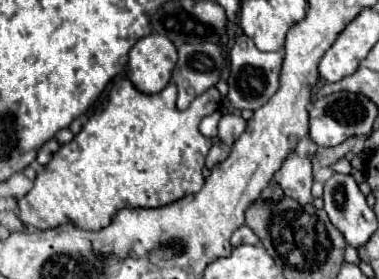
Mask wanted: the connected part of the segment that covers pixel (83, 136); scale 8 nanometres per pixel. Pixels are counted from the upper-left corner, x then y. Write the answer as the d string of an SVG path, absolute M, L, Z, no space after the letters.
M127 77L113 81L107 105L89 117L81 131L53 155L53 159L37 173L33 189L17 201L19 219L35 229L51 229L63 223L73 223L87 231L99 231L109 225L111 217L125 207L161 207L173 203L203 187L205 157L211 149L211 139L199 133L199 121L219 109L221 95L215 87L191 101L185 111L175 107L177 87L169 83L161 93L141 93Z

